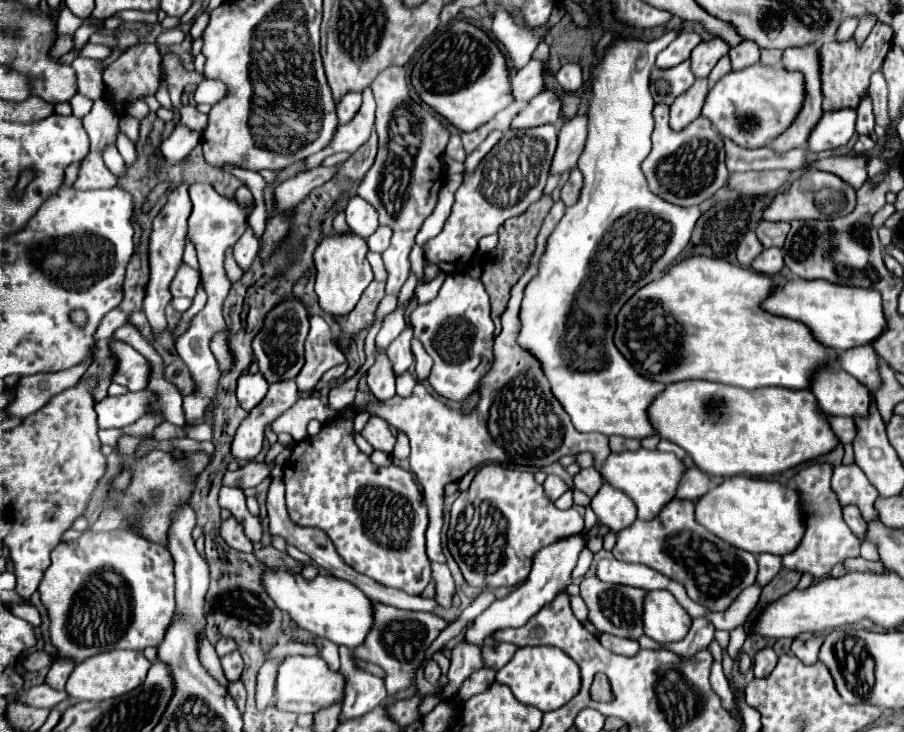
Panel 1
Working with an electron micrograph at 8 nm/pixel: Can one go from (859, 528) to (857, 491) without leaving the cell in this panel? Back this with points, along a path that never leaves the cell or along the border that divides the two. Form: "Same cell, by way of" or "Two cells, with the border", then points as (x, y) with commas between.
Two cells, with the border (843, 507), (847, 505), (856, 505), (861, 510), (862, 516), (866, 521)

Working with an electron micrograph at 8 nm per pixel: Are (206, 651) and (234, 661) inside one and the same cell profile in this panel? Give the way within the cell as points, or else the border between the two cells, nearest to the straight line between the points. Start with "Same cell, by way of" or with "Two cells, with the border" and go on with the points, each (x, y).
Two cells, with the border (220, 657), (222, 670), (224, 671), (225, 677), (231, 683)

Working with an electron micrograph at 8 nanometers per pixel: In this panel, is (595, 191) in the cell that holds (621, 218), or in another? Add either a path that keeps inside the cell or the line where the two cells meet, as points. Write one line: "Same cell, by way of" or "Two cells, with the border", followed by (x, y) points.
Same cell, by way of (613, 229)

